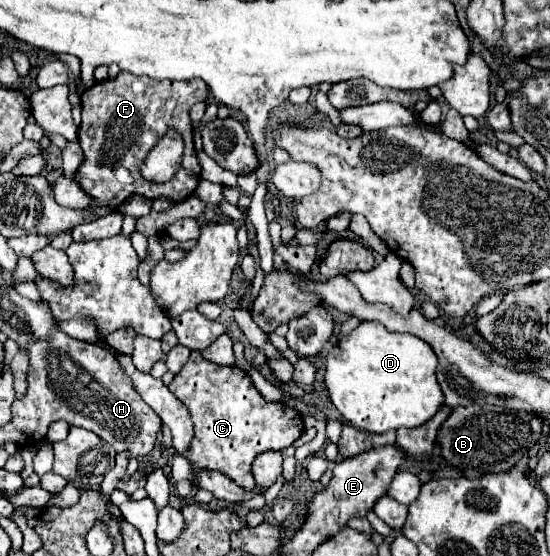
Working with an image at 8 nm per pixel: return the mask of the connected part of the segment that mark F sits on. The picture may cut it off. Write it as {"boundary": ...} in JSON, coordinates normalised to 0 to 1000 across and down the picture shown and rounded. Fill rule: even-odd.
{"boundary":[[[220,129],[209,144],[169,151],[147,169],[151,209],[144,227],[144,259],[155,288],[136,313],[136,327],[180,371],[195,371],[202,378],[216,378],[216,371],[238,353],[260,353],[267,360],[293,353],[311,363],[344,356],[355,345],[365,313],[365,299],[351,270],[351,223],[344,194],[369,180],[376,180],[376,151],[362,144],[275,144],[238,129]],[[307,230],[318,230],[336,255],[329,306],[307,327],[267,327],[253,317],[253,295],[271,266],[278,266]]]}

